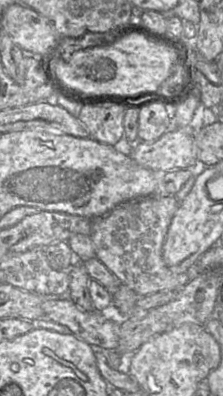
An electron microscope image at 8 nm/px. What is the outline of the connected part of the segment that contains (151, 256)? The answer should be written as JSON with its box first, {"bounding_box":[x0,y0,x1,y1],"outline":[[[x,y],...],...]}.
{"bounding_box":[91,196,191,297],"outline":[[[149,196],[126,201],[107,215],[93,219],[91,240],[95,248],[96,257],[120,280],[136,292],[140,297],[160,291],[180,291],[191,279],[191,272],[174,273],[162,258],[162,246],[168,226],[179,202],[175,196]]]}

